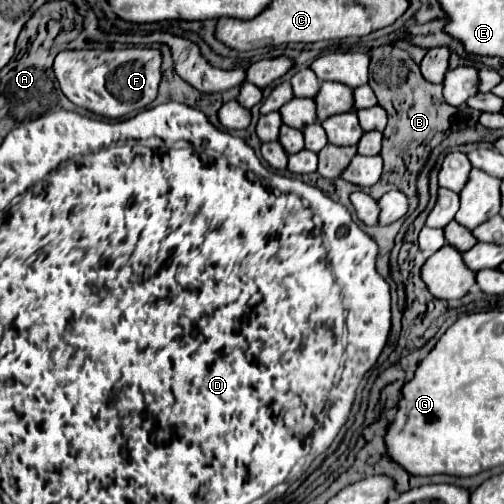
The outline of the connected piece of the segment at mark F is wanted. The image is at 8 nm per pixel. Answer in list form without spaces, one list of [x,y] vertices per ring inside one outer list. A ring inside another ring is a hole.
[[[122,48],[122,50],[64,50],[56,56],[54,62],[56,78],[60,82],[62,92],[80,108],[92,110],[98,116],[106,118],[122,118],[134,112],[144,110],[158,96],[158,88],[162,82],[162,52],[158,48]]]

